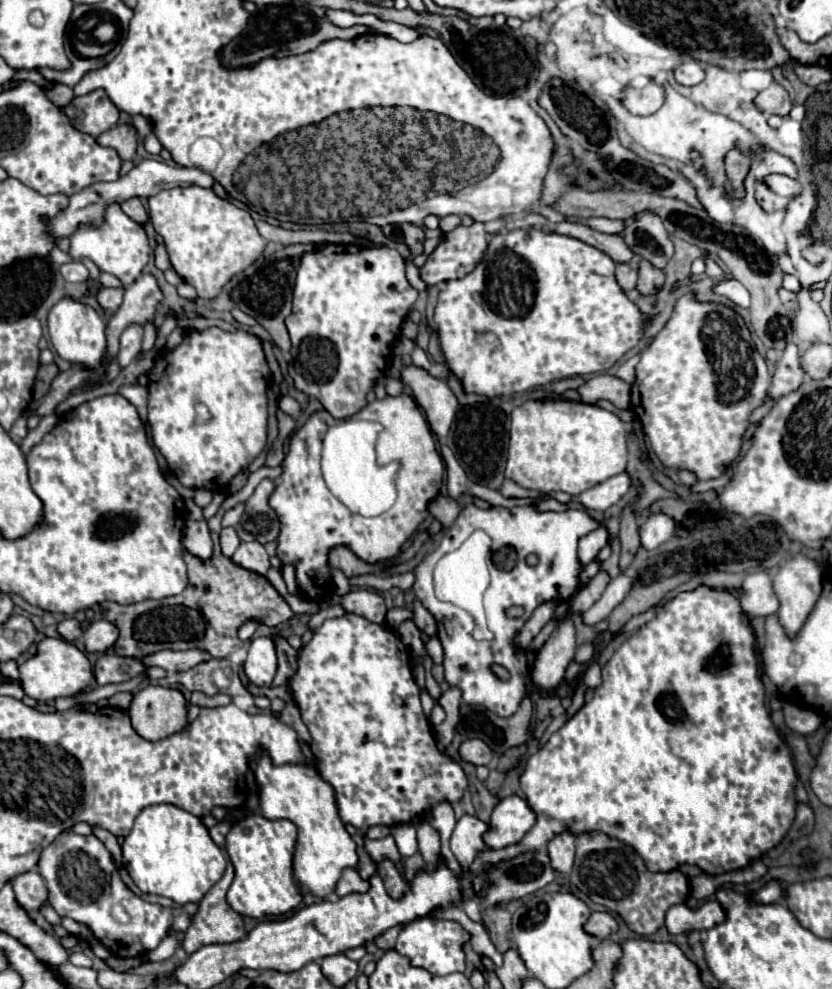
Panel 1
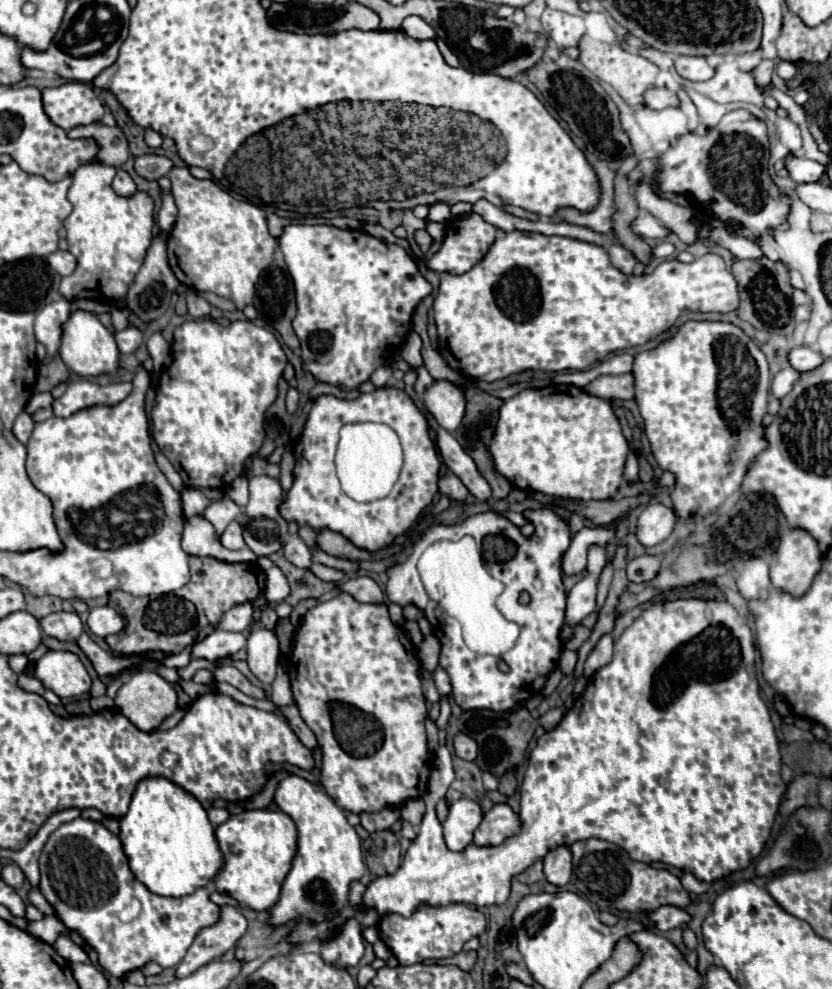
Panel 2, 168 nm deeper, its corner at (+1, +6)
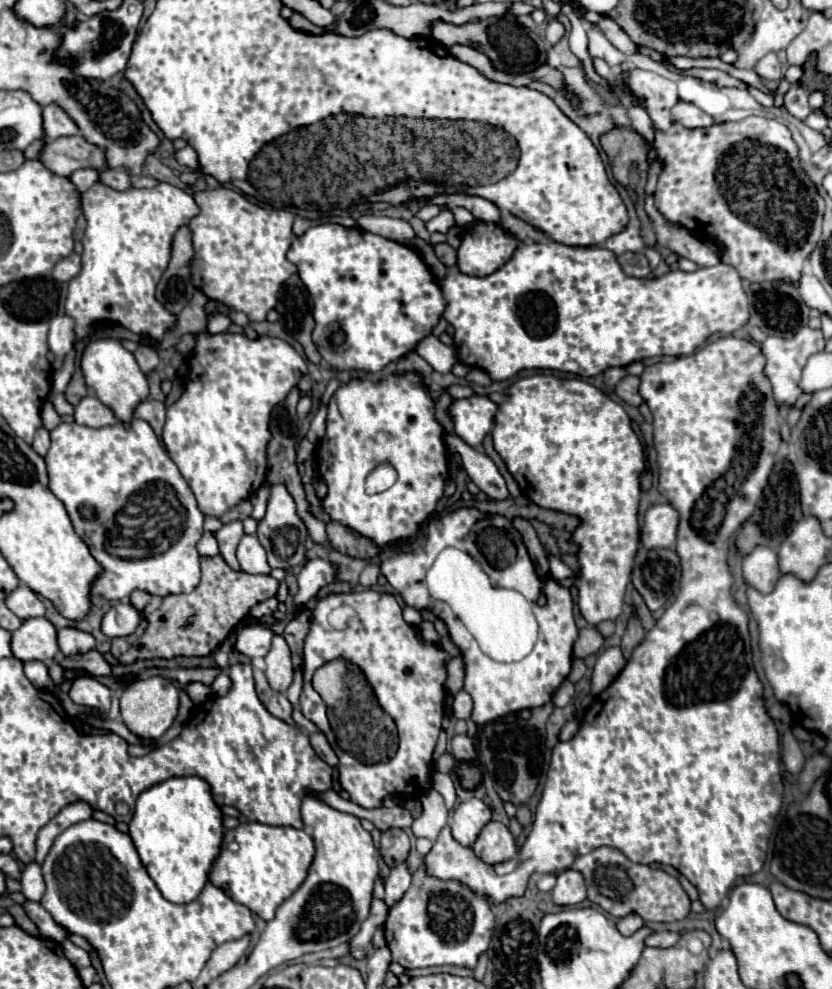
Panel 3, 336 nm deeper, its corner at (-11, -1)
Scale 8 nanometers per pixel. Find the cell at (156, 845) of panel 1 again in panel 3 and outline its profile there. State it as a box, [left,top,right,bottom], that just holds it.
[130,777,222,903]

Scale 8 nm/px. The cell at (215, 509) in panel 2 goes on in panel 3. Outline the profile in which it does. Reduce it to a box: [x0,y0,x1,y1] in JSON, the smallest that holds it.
[214,521,244,569]

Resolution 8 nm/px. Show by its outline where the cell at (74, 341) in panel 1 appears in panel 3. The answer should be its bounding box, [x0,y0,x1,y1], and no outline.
[82,339,150,423]

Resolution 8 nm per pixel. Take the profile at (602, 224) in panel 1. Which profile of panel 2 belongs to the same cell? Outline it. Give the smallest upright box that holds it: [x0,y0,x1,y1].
[632,212,668,238]

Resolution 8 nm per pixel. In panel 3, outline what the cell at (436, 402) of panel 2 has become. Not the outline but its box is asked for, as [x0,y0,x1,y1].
[452,395,498,447]

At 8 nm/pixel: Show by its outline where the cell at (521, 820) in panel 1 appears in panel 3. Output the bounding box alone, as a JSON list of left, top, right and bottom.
[472,821,516,865]

